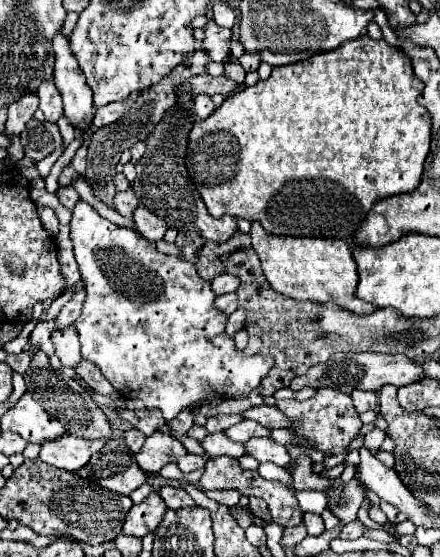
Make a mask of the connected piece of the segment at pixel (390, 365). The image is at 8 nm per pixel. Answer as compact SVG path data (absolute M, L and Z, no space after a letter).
M341 352L331 356L331 360L313 366L307 374L297 376L291 381L289 388L297 392L303 388L335 388L339 392L351 394L353 390L373 390L377 392L381 386L385 384L393 384L393 386L407 386L415 380L423 378L423 370L421 370L421 362L415 364L413 360L409 360L407 356L389 356L389 354L375 354L375 352L363 352L363 354L355 354L355 352Z

